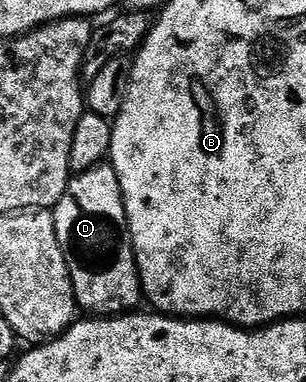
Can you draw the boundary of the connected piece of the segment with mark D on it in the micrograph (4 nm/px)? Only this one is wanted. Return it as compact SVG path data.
M103 163L73 174L52 212L79 310L100 317L117 317L137 310L144 301L142 281L138 277L120 179L114 166Z

